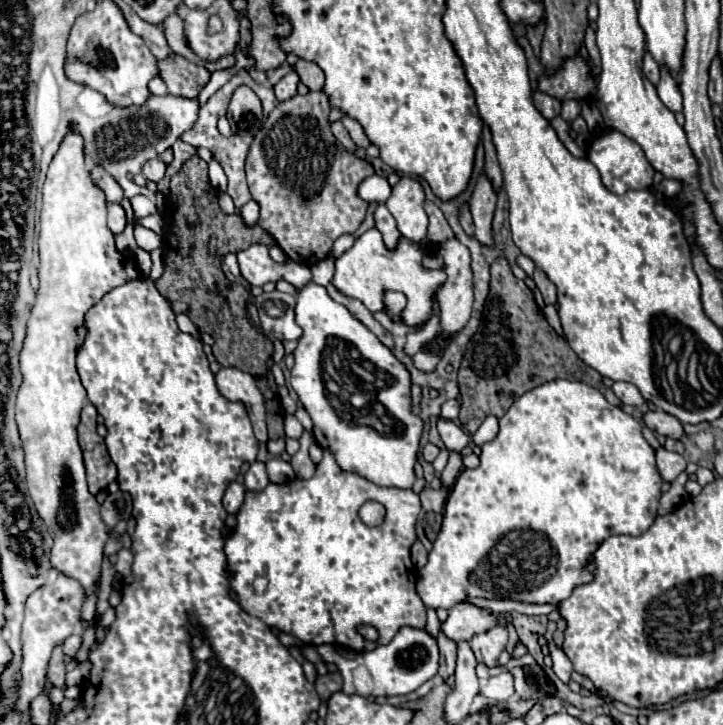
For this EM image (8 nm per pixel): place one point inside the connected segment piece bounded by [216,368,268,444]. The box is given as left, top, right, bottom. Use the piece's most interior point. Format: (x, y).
(235, 385)

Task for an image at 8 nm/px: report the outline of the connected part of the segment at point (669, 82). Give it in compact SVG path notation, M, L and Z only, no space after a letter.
M666 68L660 70L662 72L662 78L660 78L660 84L656 86L658 88L658 96L662 100L662 104L672 110L672 112L680 112L682 110L682 92L680 92L680 86L678 82L670 76L670 72Z

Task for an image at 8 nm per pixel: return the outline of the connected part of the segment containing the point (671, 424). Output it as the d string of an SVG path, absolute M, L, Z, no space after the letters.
M648 410L646 414L642 414L642 422L650 430L654 430L654 432L658 432L662 436L674 436L674 438L682 438L684 436L680 420L670 416L670 414L666 414L664 410L656 410L656 412Z

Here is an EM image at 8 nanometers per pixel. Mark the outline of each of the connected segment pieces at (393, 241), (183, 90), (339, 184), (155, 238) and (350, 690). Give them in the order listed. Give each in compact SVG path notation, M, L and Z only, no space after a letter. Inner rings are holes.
M379 204L376 208L374 212L374 222L376 222L374 228L382 234L386 248L388 248L388 250L396 250L398 240L402 238L402 234L400 234L400 230L398 230L396 222L385 204Z
M182 56L160 60L160 76L164 78L168 92L180 98L196 98L208 84L210 72L204 66L196 66Z
M308 92L296 94L284 102L280 102L266 118L264 126L256 132L248 158L246 158L246 178L250 186L252 198L260 206L258 224L278 242L278 246L286 252L286 256L302 266L312 266L324 260L330 254L330 248L336 238L342 234L354 234L364 220L368 202L358 198L358 184L374 174L374 168L368 160L358 160L354 154L346 152L338 146L336 138L330 132L328 124L330 104L326 94Z
M136 226L136 228L134 228L134 238L136 238L136 244L138 244L140 248L148 250L148 252L162 246L162 236L154 234L152 230L148 230L148 228L144 228L144 226Z
M402 628L394 640L386 646L378 646L372 652L360 652L356 658L344 658L340 656L334 646L330 644L322 644L318 648L320 656L326 662L334 662L342 674L342 692L344 694L354 694L356 686L354 686L354 670L358 666L366 666L372 674L374 680L374 690L372 696L404 696L414 692L416 688L420 688L426 680L430 680L436 672L438 672L438 644L432 636L426 634L426 630L414 630L414 628Z

